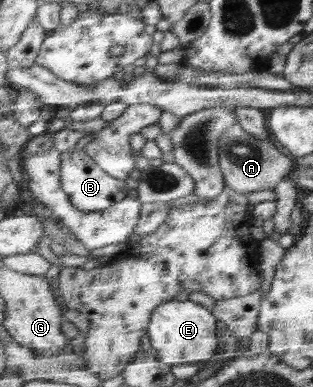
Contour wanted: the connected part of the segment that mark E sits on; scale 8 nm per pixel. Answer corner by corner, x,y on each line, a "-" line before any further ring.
183,297
169,301
155,310
149,336
153,349
160,353
161,359
167,365
173,366
219,358
219,332
222,332
221,321
213,310

